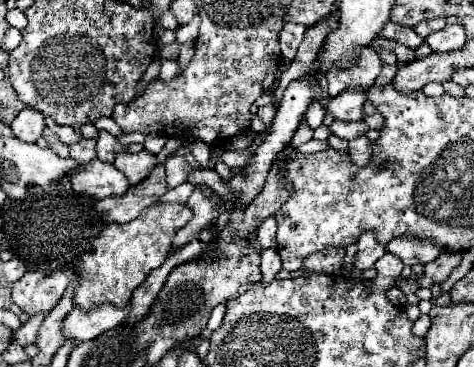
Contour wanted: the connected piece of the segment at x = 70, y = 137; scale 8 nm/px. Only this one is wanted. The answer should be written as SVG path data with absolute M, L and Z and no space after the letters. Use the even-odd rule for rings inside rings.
M46 116L46 124L48 124L48 128L52 130L52 132L56 132L58 134L58 138L64 142L64 144L74 144L76 140L80 140L80 136L76 134L76 130L74 128L70 128L70 126L60 126L60 124L54 124L54 120L50 118L50 116Z

